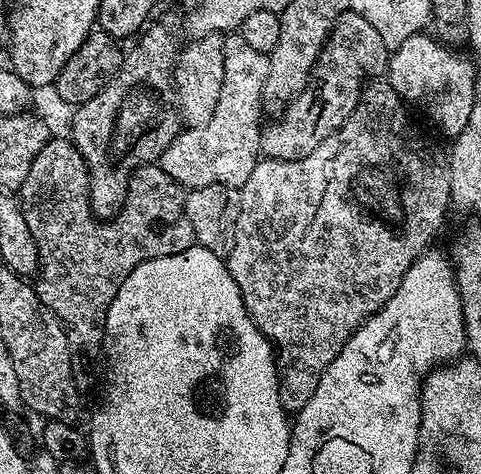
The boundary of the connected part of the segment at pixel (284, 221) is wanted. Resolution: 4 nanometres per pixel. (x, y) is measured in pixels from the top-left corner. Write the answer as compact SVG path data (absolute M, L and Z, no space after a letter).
M372 80L360 91L360 103L354 112L314 152L302 156L298 160L278 160L261 157L257 161L254 172L246 179L246 184L239 187L240 211L238 224L234 228L234 248L226 259L230 276L238 284L242 292L242 300L248 309L248 315L254 324L272 343L276 353L276 379L278 380L278 396L285 412L299 412L314 396L314 388L318 388L318 380L322 372L338 356L344 342L374 312L378 312L394 296L398 284L402 284L402 276L420 258L425 250L433 245L432 237L444 222L444 213L450 210L452 200L452 181L448 175L448 160L439 154L418 131L412 127L412 118L408 115L409 107L399 92L387 80Z

